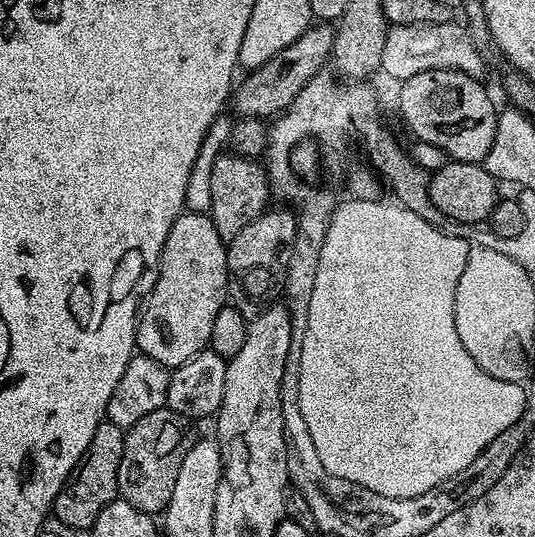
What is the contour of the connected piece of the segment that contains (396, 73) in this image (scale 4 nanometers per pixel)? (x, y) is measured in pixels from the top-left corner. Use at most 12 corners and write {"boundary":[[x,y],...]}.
{"boundary":[[462,24],[391,25],[379,69],[395,83],[421,71],[482,78]]}

